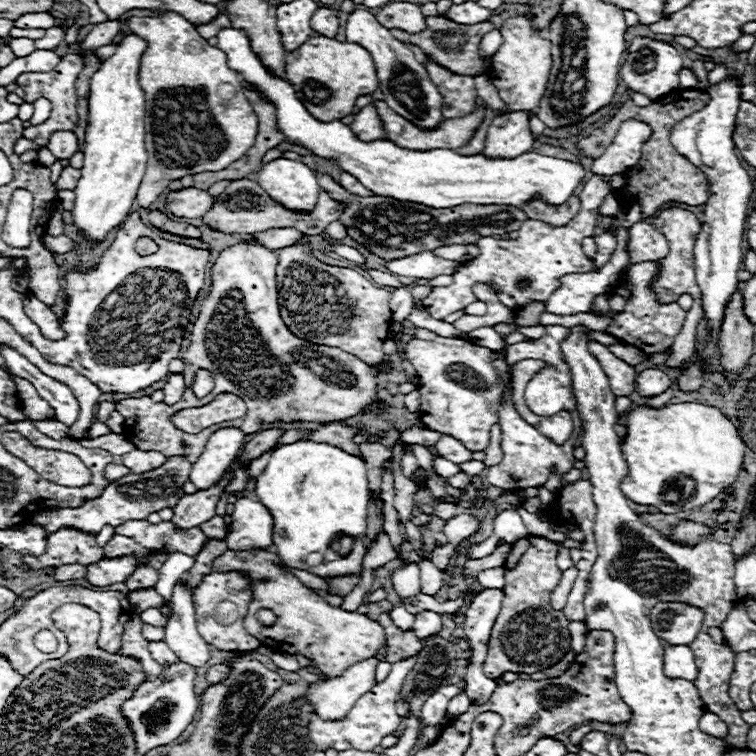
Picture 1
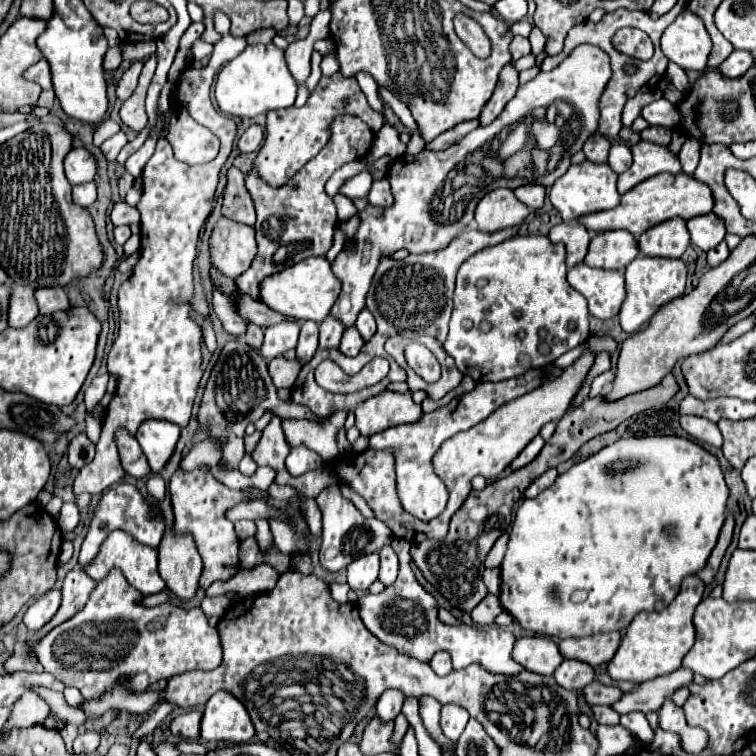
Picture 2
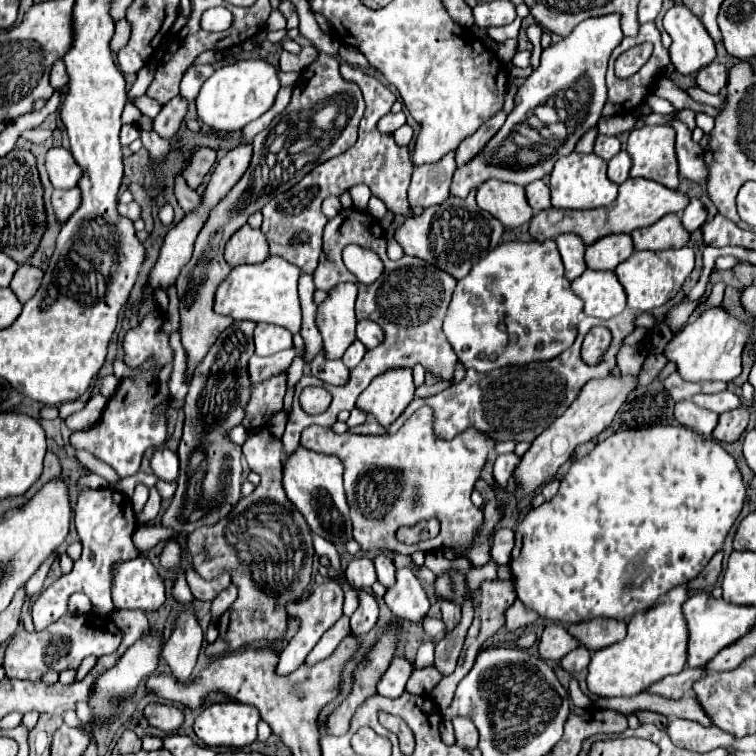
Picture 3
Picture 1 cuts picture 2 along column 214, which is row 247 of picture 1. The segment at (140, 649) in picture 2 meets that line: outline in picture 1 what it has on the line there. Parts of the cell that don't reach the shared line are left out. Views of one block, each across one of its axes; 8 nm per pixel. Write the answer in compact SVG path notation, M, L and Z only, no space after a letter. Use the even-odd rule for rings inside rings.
M636 222L628 230L628 234L630 234L630 244L628 244L630 264L644 260L660 260L668 254L668 242L664 234L654 230L652 224Z

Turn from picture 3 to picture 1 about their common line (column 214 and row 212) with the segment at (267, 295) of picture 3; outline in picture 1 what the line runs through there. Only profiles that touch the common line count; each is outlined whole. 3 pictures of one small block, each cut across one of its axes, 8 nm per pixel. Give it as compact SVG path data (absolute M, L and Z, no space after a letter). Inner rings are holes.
M278 158L262 166L256 182L280 206L292 212L310 214L318 202L320 186L316 174L302 162Z

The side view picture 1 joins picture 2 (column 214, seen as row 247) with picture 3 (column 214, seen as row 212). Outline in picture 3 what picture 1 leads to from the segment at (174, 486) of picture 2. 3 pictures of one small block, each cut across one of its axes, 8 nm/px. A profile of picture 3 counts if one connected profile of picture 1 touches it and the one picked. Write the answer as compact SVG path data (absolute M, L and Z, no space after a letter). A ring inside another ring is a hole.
M186 568L186 582L190 586L190 592L196 600L214 600L224 588L230 586L230 572L222 572L214 580L204 580L194 568Z

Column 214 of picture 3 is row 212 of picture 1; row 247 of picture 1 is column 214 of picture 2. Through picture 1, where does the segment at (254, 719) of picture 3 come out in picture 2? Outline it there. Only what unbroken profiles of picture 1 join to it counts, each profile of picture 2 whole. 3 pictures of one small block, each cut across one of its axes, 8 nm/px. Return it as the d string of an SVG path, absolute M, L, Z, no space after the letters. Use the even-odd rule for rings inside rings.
M220 690L206 702L200 738L208 742L248 742L254 738L254 724L244 704L230 692Z

